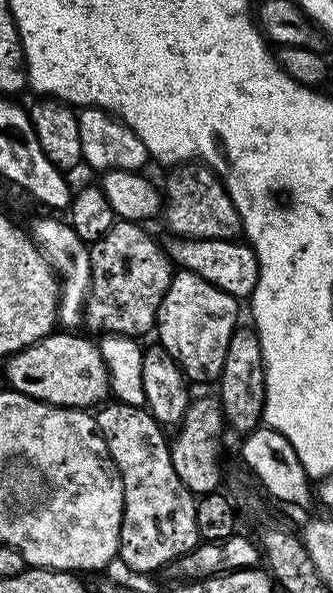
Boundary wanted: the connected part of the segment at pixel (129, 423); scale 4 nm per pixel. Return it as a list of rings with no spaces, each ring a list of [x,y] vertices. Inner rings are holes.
[[[107,406],[98,414],[100,434],[106,440],[114,464],[120,469],[124,485],[118,558],[134,573],[148,574],[159,566],[167,567],[200,545],[198,520],[194,520],[197,495],[188,490],[178,472],[174,472],[169,435],[163,434],[165,431],[158,428],[157,421],[144,406]]]

